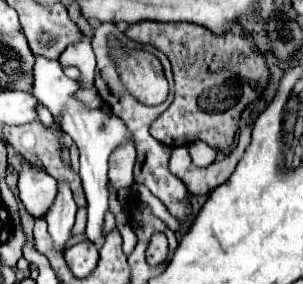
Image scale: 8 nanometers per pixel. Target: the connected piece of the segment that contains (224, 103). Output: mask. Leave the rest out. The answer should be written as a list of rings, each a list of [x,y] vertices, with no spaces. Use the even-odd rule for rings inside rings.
[[[137,22],[125,32],[135,42],[149,42],[169,56],[175,76],[175,100],[153,124],[151,136],[165,146],[183,146],[195,140],[207,142],[211,148],[223,152],[233,144],[239,130],[241,112],[251,106],[261,90],[257,82],[269,82],[269,68],[257,50],[251,34],[233,22],[223,34],[215,34],[191,22]],[[207,40],[207,52],[205,52]]]

